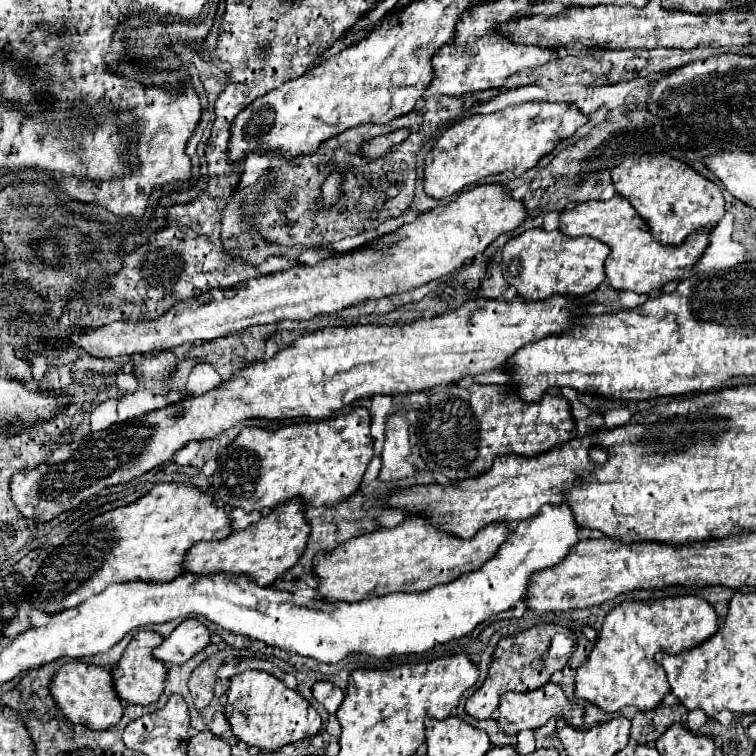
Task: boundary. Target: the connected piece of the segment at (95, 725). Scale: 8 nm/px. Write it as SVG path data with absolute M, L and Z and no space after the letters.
M72 661L68 665L64 665L58 675L52 679L50 683L50 693L54 697L54 701L58 703L60 711L64 711L64 715L72 721L72 723L80 723L80 725L88 725L88 729L108 729L114 727L114 723L118 723L124 715L124 703L120 701L116 689L114 689L114 681L112 681L112 673L108 667L102 665L86 665L80 661Z

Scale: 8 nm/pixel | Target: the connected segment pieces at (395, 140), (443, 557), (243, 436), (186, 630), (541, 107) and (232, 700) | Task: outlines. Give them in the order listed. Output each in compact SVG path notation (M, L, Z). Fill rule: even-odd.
M402 127L402 129L396 129L396 131L388 133L388 135L374 137L372 141L366 141L366 145L362 145L360 153L362 153L364 159L374 161L374 159L378 159L378 157L384 157L394 145L400 145L408 135L410 135L410 129Z
M422 517L404 519L392 529L378 529L352 537L328 553L318 553L312 571L318 577L320 601L362 601L374 595L388 595L394 591L428 591L436 585L450 583L464 573L480 569L498 547L506 541L506 523L484 527L472 539L460 539L436 529Z
M354 407L352 413L338 415L334 419L284 425L276 431L246 427L226 447L226 451L222 449L218 457L218 469L212 475L216 505L230 507L230 509L240 507L244 509L244 513L252 513L252 511L262 511L264 507L274 509L294 497L298 497L304 505L312 505L312 507L340 503L348 499L352 493L356 493L358 485L362 483L364 471L374 455L372 445L374 439L370 435L370 413L364 407Z
M186 619L180 623L160 647L154 649L154 657L162 663L180 665L210 645L210 631L198 619Z
M520 103L490 115L474 115L448 127L426 153L424 193L432 199L446 199L464 187L496 173L510 171L520 177L532 169L540 157L548 155L556 143L574 135L588 121L574 105L566 103Z
M244 671L232 677L224 713L238 741L250 747L258 747L260 751L276 751L284 745L314 737L322 727L320 715L314 707L310 715L310 703L298 691L288 689L280 679L264 671Z

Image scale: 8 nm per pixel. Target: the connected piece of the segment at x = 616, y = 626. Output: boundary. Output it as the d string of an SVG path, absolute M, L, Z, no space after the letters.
M686 595L686 597L664 597L658 601L648 603L622 603L620 607L612 609L604 619L604 625L598 633L598 641L588 657L588 661L576 673L576 697L586 699L598 705L604 711L618 711L622 707L634 705L638 711L650 711L662 703L662 699L670 693L670 685L666 681L664 669L654 661L654 655L666 651L670 655L678 655L682 651L694 649L696 645L704 643L718 631L718 615L714 607L702 597Z

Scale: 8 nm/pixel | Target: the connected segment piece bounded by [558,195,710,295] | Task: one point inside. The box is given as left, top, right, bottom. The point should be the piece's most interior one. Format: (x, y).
(637, 263)

